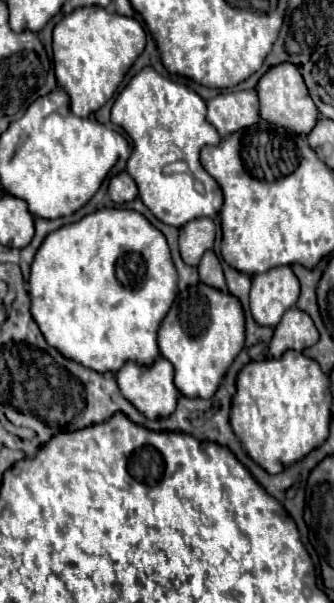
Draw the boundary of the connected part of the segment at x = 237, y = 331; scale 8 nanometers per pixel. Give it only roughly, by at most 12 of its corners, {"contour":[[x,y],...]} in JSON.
{"contour":[[206,284],[158,330],[178,390],[210,398],[244,348],[244,310]]}

